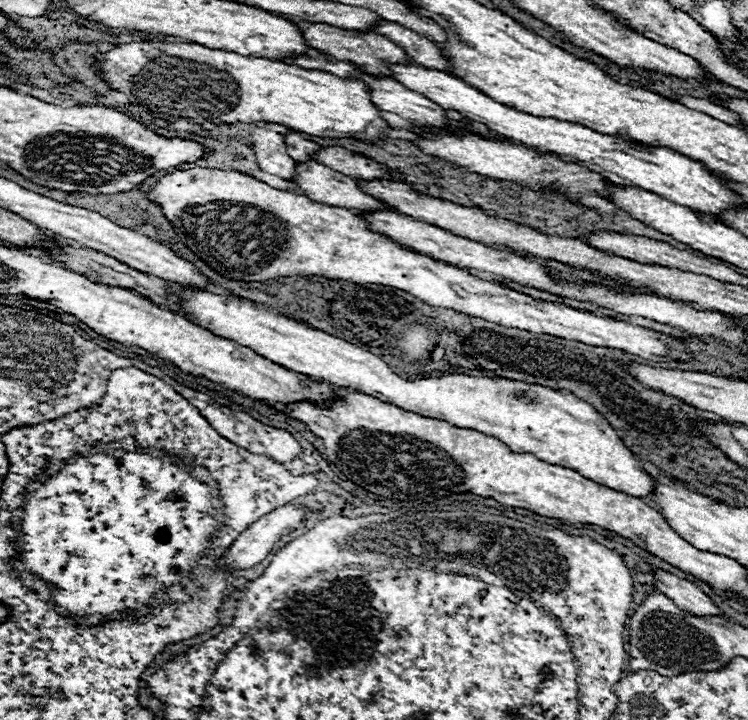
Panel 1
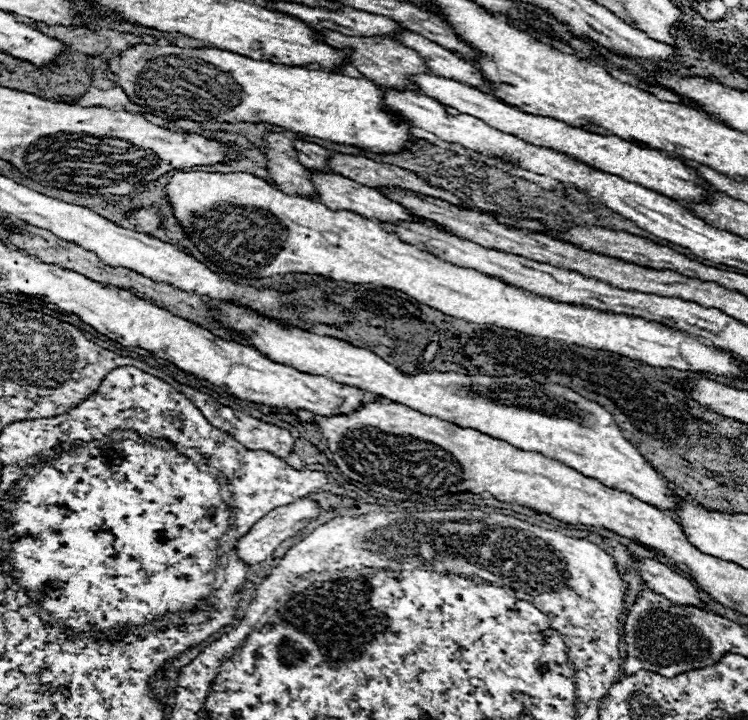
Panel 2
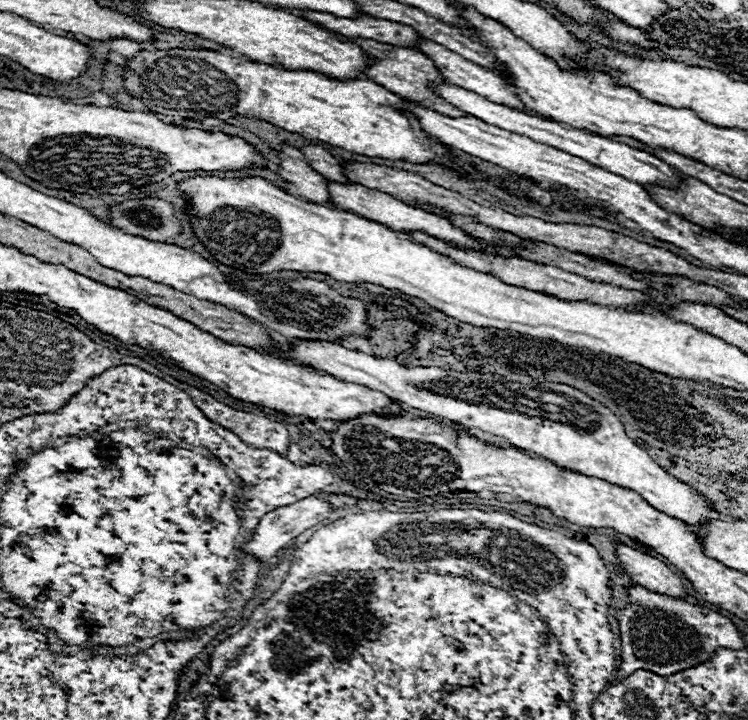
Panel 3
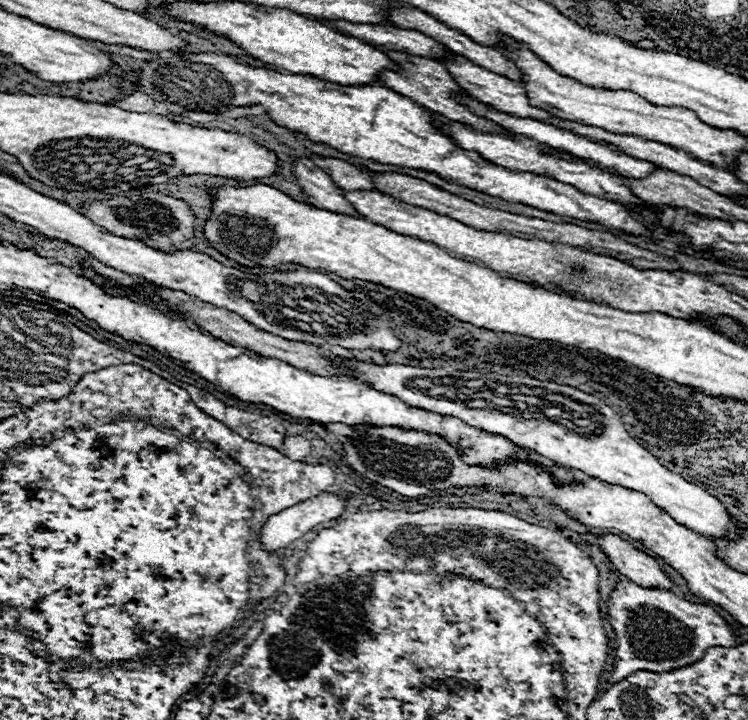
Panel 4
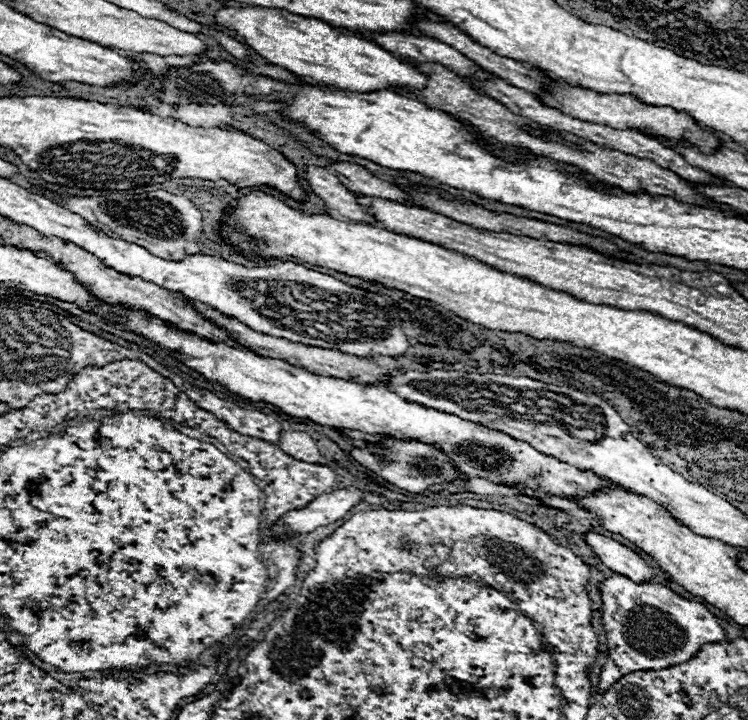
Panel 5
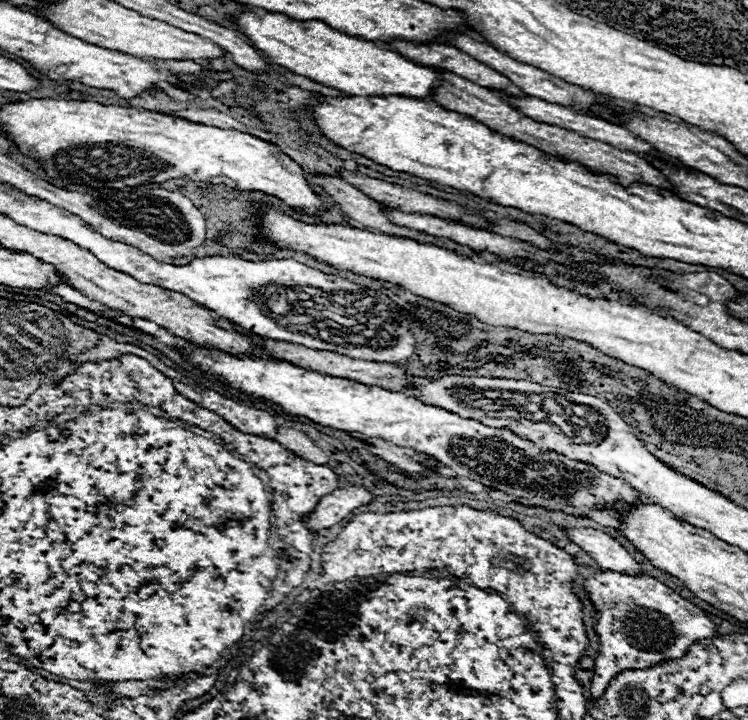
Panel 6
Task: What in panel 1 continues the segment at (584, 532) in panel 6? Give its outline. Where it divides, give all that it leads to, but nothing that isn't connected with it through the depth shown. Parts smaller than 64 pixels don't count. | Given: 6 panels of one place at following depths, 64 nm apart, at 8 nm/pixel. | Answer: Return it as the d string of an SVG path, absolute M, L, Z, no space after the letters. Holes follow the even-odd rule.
M656 570L656 588L664 596L668 596L676 606L680 606L684 612L690 612L698 618L704 616L724 616L724 612L692 582L682 580L670 572Z

